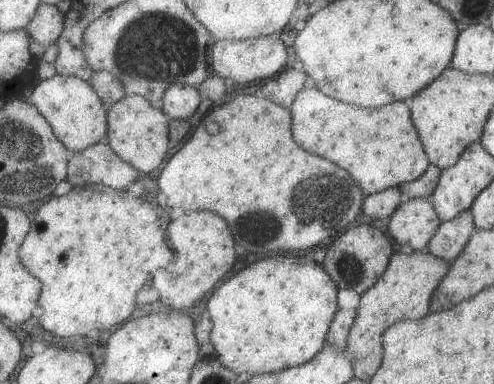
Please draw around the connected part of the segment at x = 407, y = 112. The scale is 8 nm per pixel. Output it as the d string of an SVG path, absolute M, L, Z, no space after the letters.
M313 86L299 92L290 109L295 118L295 140L309 152L347 169L365 196L413 182L432 164L415 126L410 102L397 101L381 108L360 107L331 98Z

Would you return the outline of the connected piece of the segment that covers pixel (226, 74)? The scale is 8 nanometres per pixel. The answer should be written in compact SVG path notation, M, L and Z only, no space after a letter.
M279 35L263 36L256 39L218 39L211 46L210 61L216 74L237 84L251 84L255 80L267 80L288 68L290 58L287 46Z

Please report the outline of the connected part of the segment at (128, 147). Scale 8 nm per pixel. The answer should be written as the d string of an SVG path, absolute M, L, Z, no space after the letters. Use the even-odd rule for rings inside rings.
M131 95L116 102L108 110L108 134L114 151L146 177L159 168L171 148L170 116L161 106L154 105L143 95Z

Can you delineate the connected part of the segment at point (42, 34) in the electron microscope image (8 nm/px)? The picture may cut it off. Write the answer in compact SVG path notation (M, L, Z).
M42 3L28 30L33 41L40 45L53 44L64 33L65 14L55 5Z

